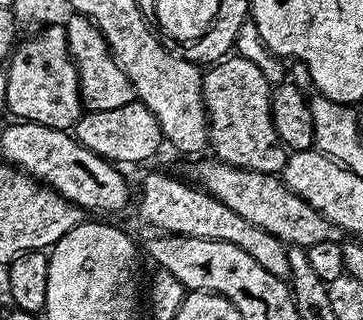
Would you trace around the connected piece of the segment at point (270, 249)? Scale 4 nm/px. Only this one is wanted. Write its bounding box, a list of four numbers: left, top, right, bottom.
[141,173,291,282]

